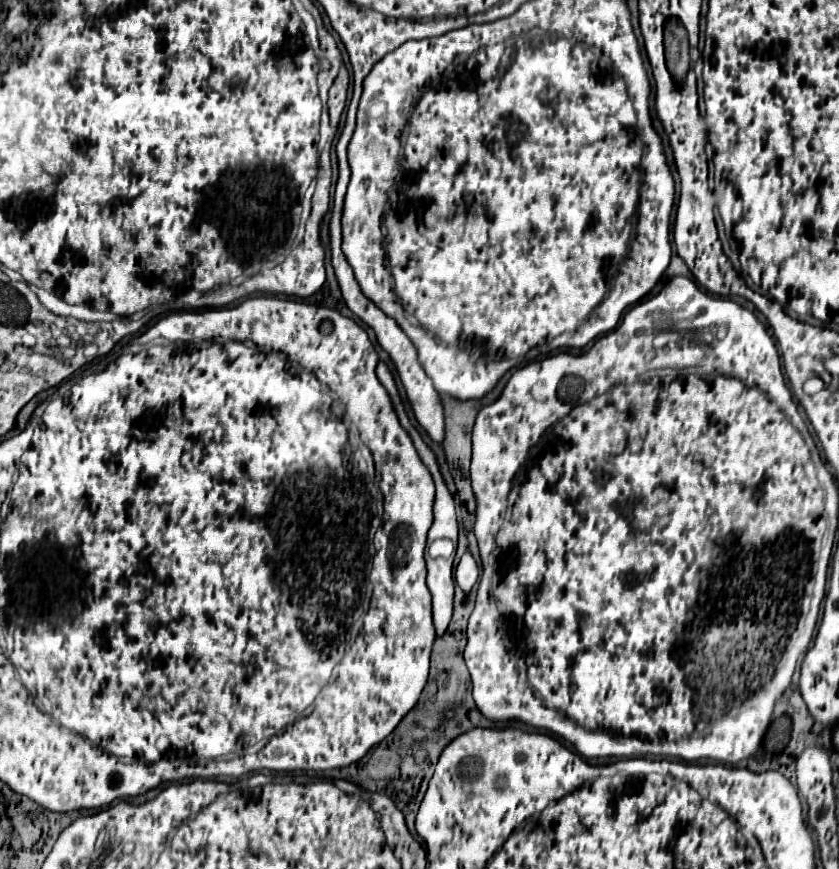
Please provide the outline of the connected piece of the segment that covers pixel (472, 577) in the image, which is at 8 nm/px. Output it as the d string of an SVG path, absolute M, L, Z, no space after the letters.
M465 552L457 570L455 570L455 580L457 580L457 584L461 586L463 592L469 592L473 588L473 584L478 582L479 572L480 567L473 560L473 556L469 552Z

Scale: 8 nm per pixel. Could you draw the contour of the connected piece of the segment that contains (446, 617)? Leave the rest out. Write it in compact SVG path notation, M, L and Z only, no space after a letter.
M427 554L427 586L431 590L431 596L433 596L433 624L435 624L435 630L437 630L437 636L443 636L449 622L451 622L451 614L453 614L453 562L451 560L443 560L443 558L437 558L433 560L429 554Z

